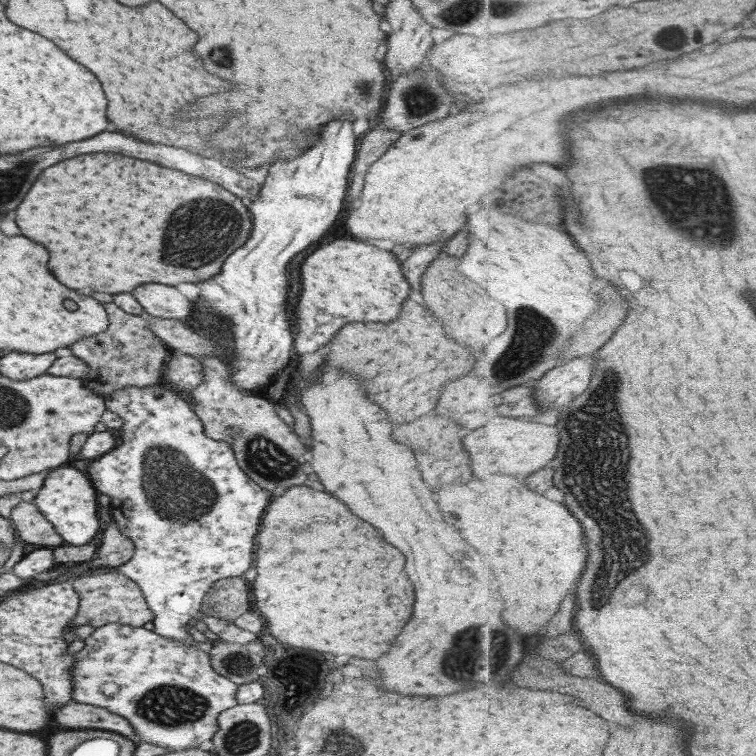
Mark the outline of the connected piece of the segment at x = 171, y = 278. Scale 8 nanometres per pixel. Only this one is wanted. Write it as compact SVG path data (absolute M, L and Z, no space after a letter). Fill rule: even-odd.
M95 152L95 154L85 154L85 156L75 156L71 160L63 160L57 162L55 166L45 168L37 180L33 182L33 186L29 188L29 192L23 196L23 200L19 202L19 206L15 208L15 224L19 226L21 234L27 236L29 240L43 244L45 250L49 252L49 264L47 270L59 280L59 284L79 290L79 288L91 288L95 292L105 292L105 294L119 294L119 292L129 292L133 288L137 288L139 284L147 284L147 282L157 282L157 284L167 284L167 286L175 287L179 282L201 283L211 279L215 274L219 273L222 262L237 247L240 247L249 236L251 230L251 215L247 211L241 199L227 189L218 184L209 182L208 180L199 180L195 176L187 176L183 172L171 170L171 168L159 168L151 162L143 162L143 160L135 160L135 158L127 158L121 154L111 154L111 152ZM101 256L119 256L115 262L115 266L111 266L107 262L105 266L105 258Z

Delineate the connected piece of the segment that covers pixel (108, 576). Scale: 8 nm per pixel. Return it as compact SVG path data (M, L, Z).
M116 570L77 576L71 582L78 596L78 609L71 622L72 627L89 625L95 630L110 623L142 627L145 623L153 621L153 614L148 609L140 588Z

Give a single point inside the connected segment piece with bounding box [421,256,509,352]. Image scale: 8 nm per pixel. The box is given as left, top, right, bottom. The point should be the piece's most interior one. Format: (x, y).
(446, 294)

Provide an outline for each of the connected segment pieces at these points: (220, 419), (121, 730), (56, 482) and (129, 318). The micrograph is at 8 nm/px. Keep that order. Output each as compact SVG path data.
M198 357L201 363L202 382L191 390L191 411L202 422L203 432L207 438L226 442L235 456L238 467L242 469L247 478L253 480L257 486L265 490L275 488L275 496L279 496L281 490L287 490L289 486L301 486L305 482L305 474L301 466L307 462L305 458L305 446L291 432L289 426L283 424L283 420L277 416L273 409L273 400L248 393L247 396L239 388L230 383L230 373L225 363L217 357Z
M69 702L63 708L59 708L55 712L55 720L59 726L63 728L97 728L97 730L111 730L121 736L127 737L133 742L140 742L135 736L133 729L129 723L121 716L107 712L105 708L98 706L89 706L89 704L77 704L77 702Z
M71 465L59 466L48 471L42 485L35 493L31 502L43 518L53 525L55 532L62 538L63 544L83 546L91 539L98 538L100 528L95 513L95 501L98 494L85 473Z
M112 302L102 307L108 318L107 328L68 347L73 356L89 367L82 379L84 386L93 394L103 397L125 387L155 385L163 369L162 359L167 354L166 346L148 329L148 322L141 315L127 314Z

